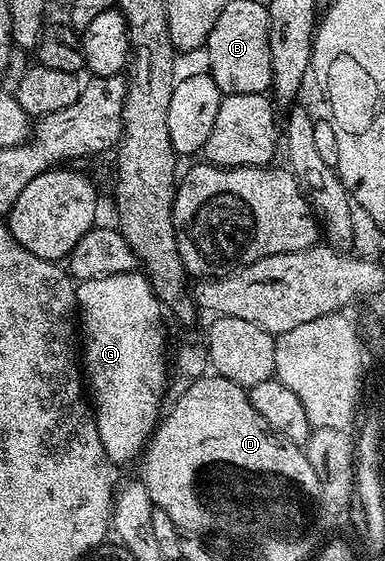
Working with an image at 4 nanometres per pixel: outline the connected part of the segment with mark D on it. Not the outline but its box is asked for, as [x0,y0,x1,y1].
[139,375,321,535]

